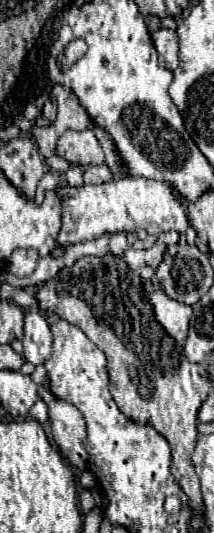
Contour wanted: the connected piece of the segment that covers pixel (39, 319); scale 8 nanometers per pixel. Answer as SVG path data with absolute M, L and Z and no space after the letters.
M30 311L24 319L24 359L44 365L52 355L52 331L42 313Z

